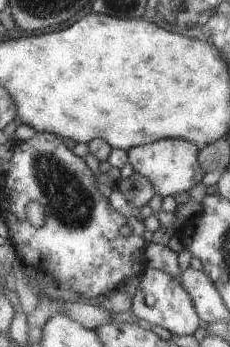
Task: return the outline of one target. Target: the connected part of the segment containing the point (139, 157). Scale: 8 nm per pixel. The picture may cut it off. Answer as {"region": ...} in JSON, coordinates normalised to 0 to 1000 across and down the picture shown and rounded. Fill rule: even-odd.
{"region":[[[691,401],[643,418],[565,427],[548,441],[578,493],[639,516],[670,556],[700,571],[813,553],[870,527],[891,501],[857,467],[857,424],[796,401]]]}

